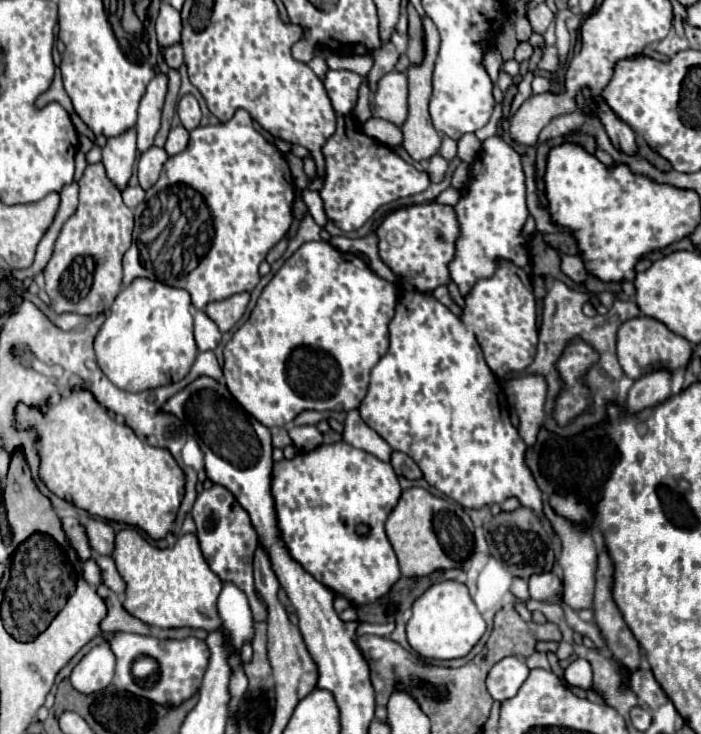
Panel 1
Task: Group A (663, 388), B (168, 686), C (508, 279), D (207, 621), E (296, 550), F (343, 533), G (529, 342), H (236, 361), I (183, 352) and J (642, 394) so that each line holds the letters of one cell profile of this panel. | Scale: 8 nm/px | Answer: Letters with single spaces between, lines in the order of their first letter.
A J
B
C G
D
E F
H
I

